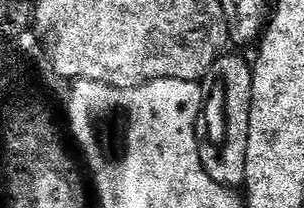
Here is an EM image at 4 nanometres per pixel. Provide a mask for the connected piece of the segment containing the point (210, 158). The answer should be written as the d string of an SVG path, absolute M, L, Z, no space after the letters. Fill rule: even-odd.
M222 56L219 62L221 81L225 84L225 142L218 153L202 152L201 162L215 179L225 189L240 190L245 184L247 175L247 135L251 131L251 103L253 102L253 66L241 57Z

